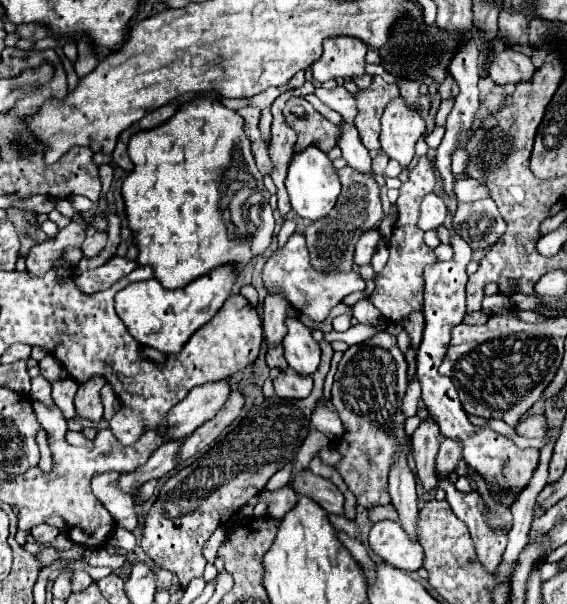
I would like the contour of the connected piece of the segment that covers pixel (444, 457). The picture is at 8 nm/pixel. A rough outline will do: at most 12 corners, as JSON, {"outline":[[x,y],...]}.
{"outline":[[444,437],[436,473],[448,475],[462,459],[460,441]]}

